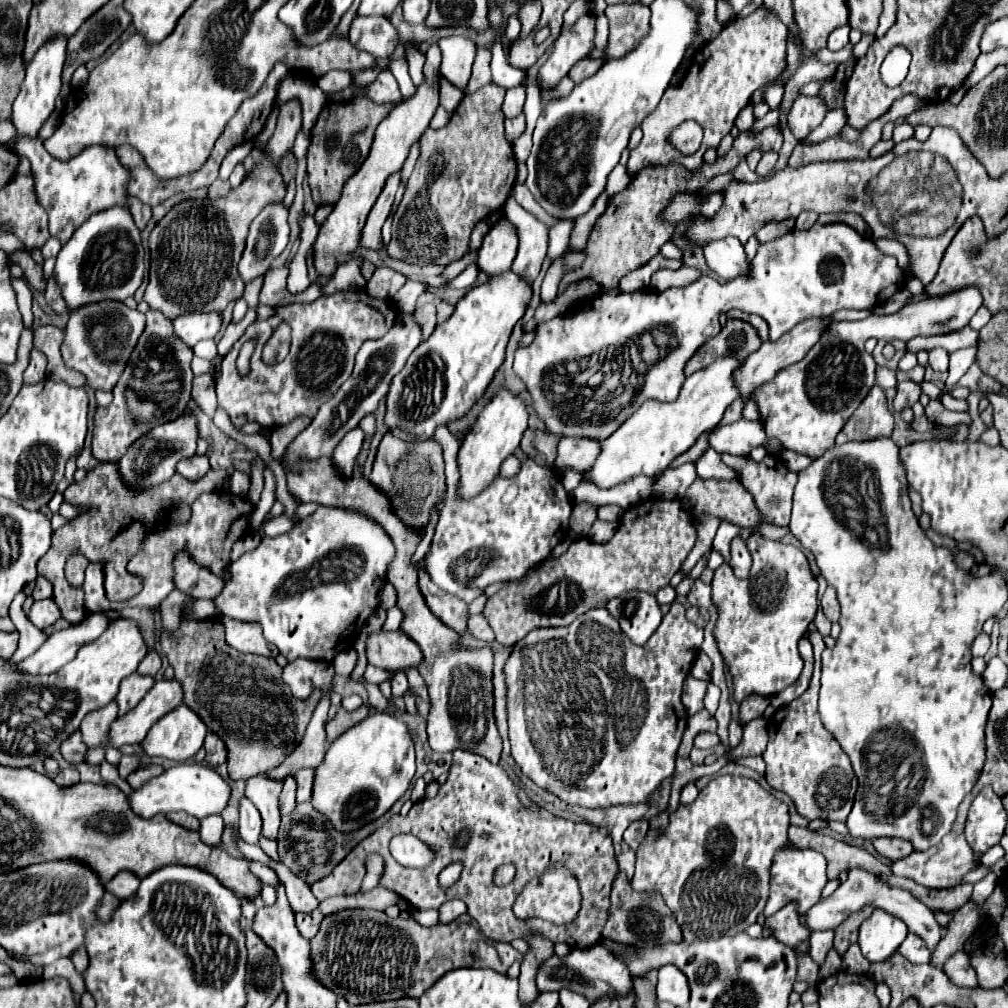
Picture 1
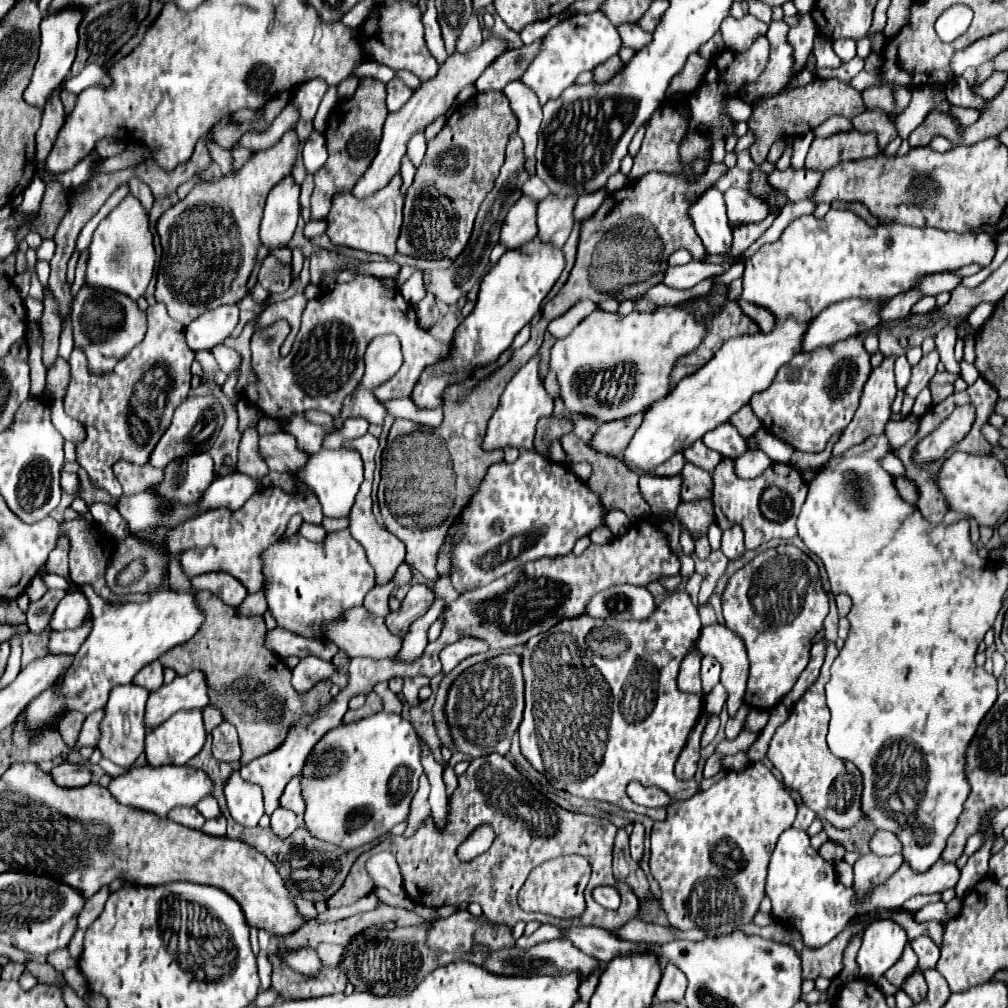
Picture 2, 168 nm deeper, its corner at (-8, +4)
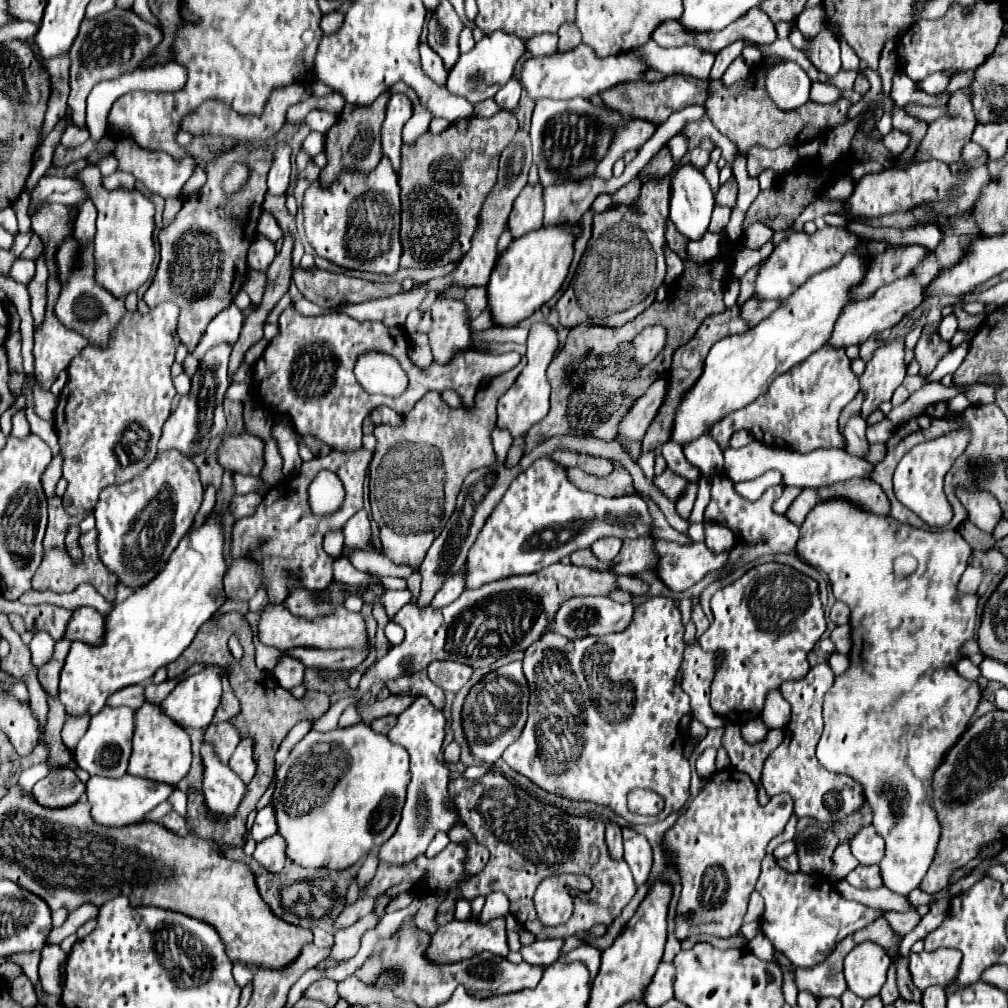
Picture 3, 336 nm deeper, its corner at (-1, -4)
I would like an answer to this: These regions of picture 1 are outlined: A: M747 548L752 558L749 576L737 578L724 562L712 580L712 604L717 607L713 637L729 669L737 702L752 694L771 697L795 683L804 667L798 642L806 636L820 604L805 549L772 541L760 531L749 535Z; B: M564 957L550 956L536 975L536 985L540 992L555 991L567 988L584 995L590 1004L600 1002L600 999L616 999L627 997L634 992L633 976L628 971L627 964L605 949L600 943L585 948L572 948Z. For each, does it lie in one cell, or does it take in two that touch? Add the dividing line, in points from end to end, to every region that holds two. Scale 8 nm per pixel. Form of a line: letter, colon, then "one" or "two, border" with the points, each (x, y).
A: one
B: one

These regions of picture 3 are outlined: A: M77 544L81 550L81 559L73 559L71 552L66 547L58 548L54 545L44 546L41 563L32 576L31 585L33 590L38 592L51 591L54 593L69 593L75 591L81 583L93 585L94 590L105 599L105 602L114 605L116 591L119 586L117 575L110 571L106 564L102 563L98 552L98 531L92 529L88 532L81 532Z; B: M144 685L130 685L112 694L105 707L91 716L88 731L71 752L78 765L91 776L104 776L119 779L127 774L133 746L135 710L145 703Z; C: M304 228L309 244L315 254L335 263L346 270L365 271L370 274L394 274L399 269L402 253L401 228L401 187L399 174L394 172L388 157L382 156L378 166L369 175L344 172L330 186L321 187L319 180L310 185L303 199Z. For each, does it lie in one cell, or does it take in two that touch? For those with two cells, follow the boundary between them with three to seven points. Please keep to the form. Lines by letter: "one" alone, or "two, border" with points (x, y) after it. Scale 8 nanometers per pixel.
A: one
B: two, border (107, 704), (112, 706), (124, 705), (135, 709)
C: one

